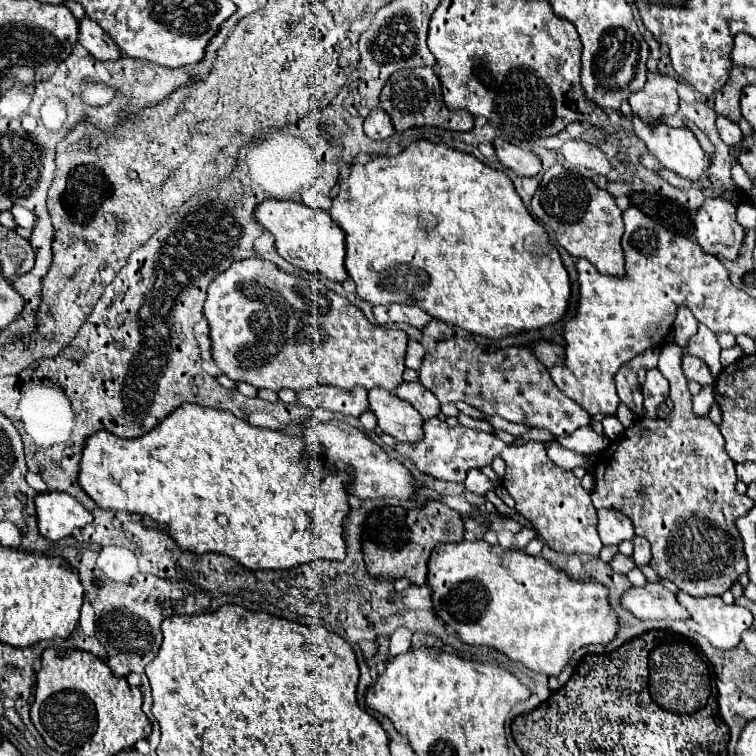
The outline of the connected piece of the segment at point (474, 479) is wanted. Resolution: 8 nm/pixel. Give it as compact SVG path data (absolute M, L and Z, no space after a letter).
M470 469L468 471L468 477L464 481L464 487L472 493L478 493L478 495L486 495L488 491L494 491L494 483L480 471L480 469Z

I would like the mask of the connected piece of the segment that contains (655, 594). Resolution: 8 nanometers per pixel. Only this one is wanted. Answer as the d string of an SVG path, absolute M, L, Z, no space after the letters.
M646 583L644 587L630 587L622 595L622 607L634 617L646 620L688 619L690 613L676 601L674 593L664 589L660 583Z

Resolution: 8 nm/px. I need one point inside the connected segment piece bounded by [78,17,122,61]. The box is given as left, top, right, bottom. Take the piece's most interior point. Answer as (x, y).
(99, 45)

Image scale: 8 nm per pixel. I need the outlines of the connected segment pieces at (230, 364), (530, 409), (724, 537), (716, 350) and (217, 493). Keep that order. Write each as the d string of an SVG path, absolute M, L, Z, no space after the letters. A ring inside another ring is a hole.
M244 259L232 263L226 273L220 273L208 287L208 299L204 303L204 317L210 327L212 341L212 359L218 369L228 375L232 381L246 381L256 389L272 385L266 389L306 389L310 383L336 385L340 389L366 387L370 411L376 415L376 423L382 433L392 435L396 441L414 443L422 437L422 417L410 403L398 399L394 393L402 385L404 373L404 355L408 347L408 335L398 327L380 327L372 325L364 313L352 305L340 293L328 289L320 281L306 281L296 275L288 275L270 261L262 259Z
M460 337L438 341L436 349L424 355L420 383L428 387L440 403L464 401L486 415L548 429L556 437L570 435L576 429L590 425L590 415L554 387L548 369L526 347L496 349Z
M674 343L664 345L658 369L670 383L672 401L676 401L676 413L670 413L668 419L636 419L632 427L628 427L604 451L600 451L596 455L594 469L596 485L590 497L596 509L610 507L628 515L636 529L636 535L648 539L652 547L650 567L660 577L670 579L680 591L686 591L692 597L722 595L732 587L738 575L746 573L746 555L742 551L742 541L738 539L734 519L746 515L754 507L754 503L750 503L746 495L738 495L736 491L736 469L724 451L724 439L718 425L710 417L700 417L694 413L688 381L680 365L682 347Z
M698 325L698 333L694 337L690 337L686 351L698 359L702 359L708 367L710 373L714 377L718 377L718 373L722 371L720 365L720 345L716 341L716 335L706 327L706 325Z
M186 403L182 407L178 407L176 411L172 411L158 427L154 427L150 433L136 437L136 439L122 439L106 429L92 433L82 449L82 459L80 459L80 473L78 473L78 483L82 487L82 491L100 507L100 509L114 509L114 511L128 511L128 513L138 513L142 517L150 517L156 525L160 525L182 551L190 551L190 553L208 553L208 551L216 551L216 553L224 553L228 557L232 557L234 561L242 563L248 569L274 569L274 571L282 571L282 569L290 569L294 565L304 565L310 561L318 561L318 559L330 559L330 561L344 561L346 557L346 545L344 545L344 519L348 515L348 491L346 485L350 481L348 475L344 473L336 473L330 467L322 467L308 463L308 459L302 455L302 439L300 437L292 437L292 435L284 435L282 431L272 431L272 429L260 429L260 427L252 427L248 421L238 419L236 415L232 415L230 411L220 411L220 409L208 409L202 405L192 405ZM224 515L226 517L226 525L218 523L218 517Z

